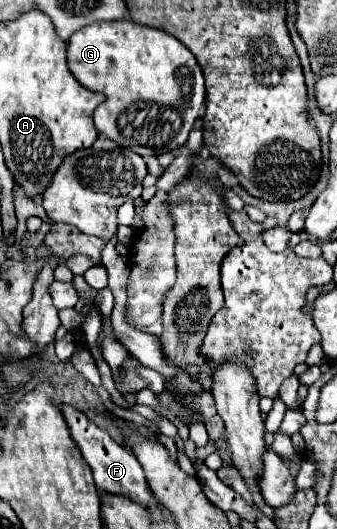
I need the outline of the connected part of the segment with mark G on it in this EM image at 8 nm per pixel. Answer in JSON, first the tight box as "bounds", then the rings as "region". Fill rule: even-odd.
{"bounds":[68,20,206,156],"region":[[[130,20],[96,22],[74,32],[68,40],[68,68],[84,88],[102,92],[106,96],[106,102],[94,110],[96,130],[140,156],[158,156],[168,150],[180,150],[186,144],[196,118],[200,116],[200,108],[206,96],[204,74],[194,54],[174,36]],[[132,104],[140,104],[140,120],[134,120],[134,126],[126,124],[120,128],[118,118]]]}

